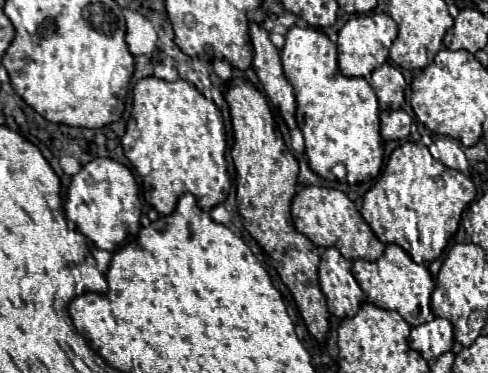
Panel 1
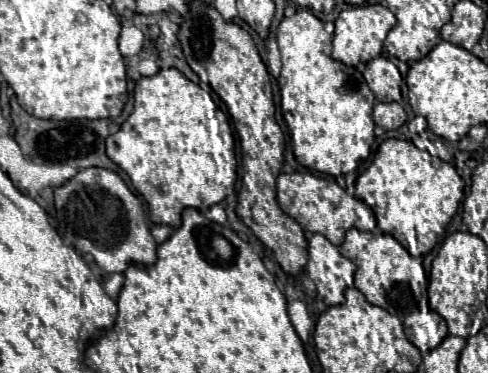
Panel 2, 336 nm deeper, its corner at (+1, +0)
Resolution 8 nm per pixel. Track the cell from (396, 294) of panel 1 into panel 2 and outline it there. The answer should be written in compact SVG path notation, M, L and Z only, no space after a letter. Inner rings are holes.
M348 229L344 243L340 245L340 253L356 265L354 287L358 287L370 303L390 311L400 319L418 309L418 301L426 294L428 286L423 259L421 256L412 257L392 235Z

